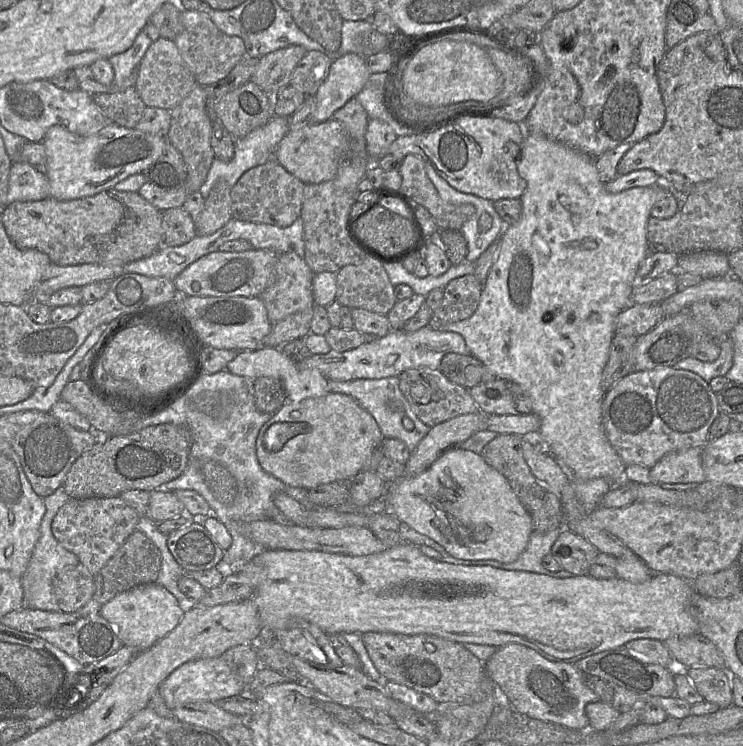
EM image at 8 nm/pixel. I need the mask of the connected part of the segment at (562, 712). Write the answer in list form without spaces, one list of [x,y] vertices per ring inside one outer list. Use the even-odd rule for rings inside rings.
[[[517,643],[496,648],[495,653],[483,663],[484,669],[518,713],[533,719],[558,724],[570,730],[589,728],[585,707],[589,703],[598,702],[599,697],[585,685],[585,675],[574,664],[547,660],[537,651]]]

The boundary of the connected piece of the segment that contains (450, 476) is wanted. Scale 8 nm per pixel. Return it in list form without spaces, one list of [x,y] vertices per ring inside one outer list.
[[[461,448],[446,450],[419,475],[387,483],[380,501],[382,511],[386,509],[458,559],[513,562],[532,533],[531,516],[505,476],[488,465],[480,453]]]

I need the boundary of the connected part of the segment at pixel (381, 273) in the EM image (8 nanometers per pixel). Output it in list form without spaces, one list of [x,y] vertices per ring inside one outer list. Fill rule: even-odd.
[[[369,257],[361,264],[344,266],[336,273],[335,300],[341,306],[380,315],[387,315],[397,302],[383,264]]]

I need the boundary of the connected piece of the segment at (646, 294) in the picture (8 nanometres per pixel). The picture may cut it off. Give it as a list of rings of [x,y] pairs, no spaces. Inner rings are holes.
[[[677,271],[665,273],[648,282],[637,282],[631,292],[630,305],[661,303],[678,292]]]

